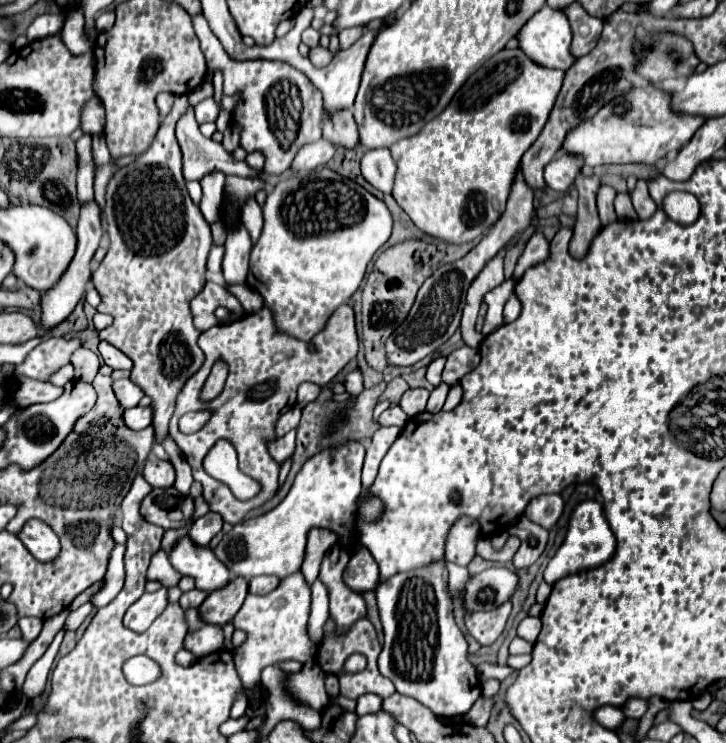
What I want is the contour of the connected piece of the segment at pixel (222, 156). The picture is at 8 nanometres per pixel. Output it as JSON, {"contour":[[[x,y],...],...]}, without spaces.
{"contour":[[[191,106],[179,118],[177,140],[183,152],[185,180],[201,180],[205,174],[215,172],[215,170],[221,170],[223,174],[237,174],[237,176],[247,176],[247,178],[255,178],[261,172],[261,170],[251,168],[245,162],[235,160],[235,156],[231,152],[225,152],[225,148],[219,142],[207,140],[199,132],[199,124],[193,116]]]}

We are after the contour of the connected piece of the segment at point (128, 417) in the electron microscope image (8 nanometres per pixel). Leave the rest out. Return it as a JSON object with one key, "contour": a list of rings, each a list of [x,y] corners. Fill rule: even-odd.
{"contour":[[[135,406],[135,408],[129,408],[125,410],[125,424],[131,428],[131,430],[143,430],[147,426],[151,426],[151,420],[153,420],[153,408],[147,406]]]}

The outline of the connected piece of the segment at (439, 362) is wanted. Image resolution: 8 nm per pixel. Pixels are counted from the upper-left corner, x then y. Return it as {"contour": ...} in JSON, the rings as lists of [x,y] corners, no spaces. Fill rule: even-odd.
{"contour":[[[437,358],[433,360],[429,366],[427,366],[427,380],[433,384],[433,386],[439,386],[441,384],[441,372],[443,372],[443,364],[445,364],[445,358]]]}

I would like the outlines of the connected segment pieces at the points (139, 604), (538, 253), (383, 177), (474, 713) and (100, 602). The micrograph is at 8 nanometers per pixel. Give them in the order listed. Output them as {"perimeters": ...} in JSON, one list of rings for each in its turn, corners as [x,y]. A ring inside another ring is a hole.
{"perimeters":[[[[159,588],[157,592],[145,592],[127,612],[125,612],[125,626],[133,632],[145,632],[151,622],[165,610],[167,606],[167,588]]],[[[535,232],[531,236],[531,240],[525,244],[525,248],[517,260],[513,280],[519,280],[525,274],[525,270],[531,268],[531,264],[541,264],[541,262],[545,262],[545,258],[549,258],[549,242],[545,240],[545,236],[541,232]]],[[[387,148],[369,150],[361,158],[363,178],[385,194],[391,194],[391,188],[395,182],[395,172],[397,172],[397,164],[391,158],[391,152]]],[[[481,696],[471,708],[471,722],[477,722],[479,726],[485,726],[489,716],[491,716],[491,708],[493,708],[493,700]]],[[[115,544],[111,558],[109,558],[109,568],[105,574],[105,584],[101,588],[99,594],[93,596],[93,604],[95,608],[103,608],[107,606],[123,588],[123,578],[125,578],[125,568],[123,568],[123,552],[125,552],[125,544]]]]}

